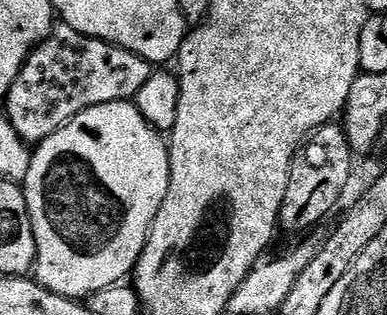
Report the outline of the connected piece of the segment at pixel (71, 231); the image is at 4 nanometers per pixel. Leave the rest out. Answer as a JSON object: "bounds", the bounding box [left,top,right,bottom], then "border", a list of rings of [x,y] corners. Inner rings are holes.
{"bounds":[21,101,171,299],"border":[[[131,101],[89,107],[61,131],[34,146],[29,171],[21,182],[35,236],[34,280],[62,297],[90,299],[97,291],[130,278],[153,219],[157,219],[157,211],[165,203],[170,178],[171,155],[164,134],[145,123]]]}

